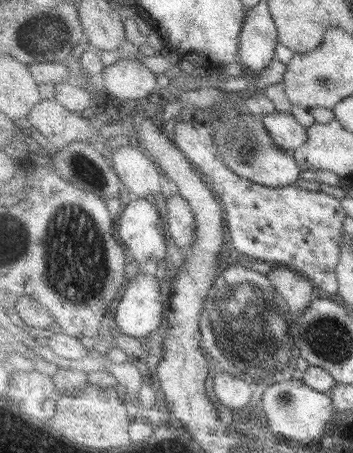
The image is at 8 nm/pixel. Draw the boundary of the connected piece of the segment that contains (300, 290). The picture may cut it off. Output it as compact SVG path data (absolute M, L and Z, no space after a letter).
M280 266L278 270L271 270L270 274L266 275L272 281L274 288L288 302L292 313L299 315L306 313L314 302L312 298L317 290L308 277Z

